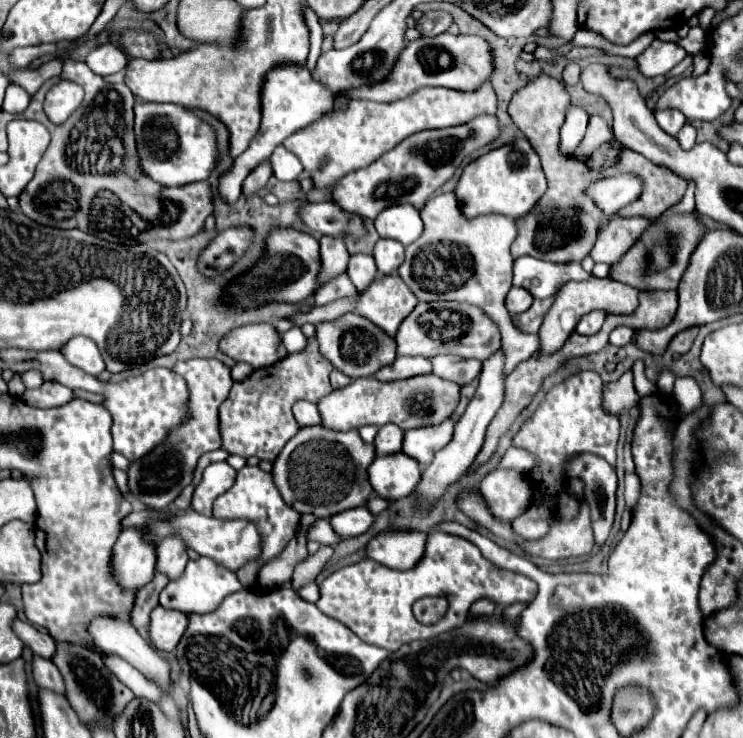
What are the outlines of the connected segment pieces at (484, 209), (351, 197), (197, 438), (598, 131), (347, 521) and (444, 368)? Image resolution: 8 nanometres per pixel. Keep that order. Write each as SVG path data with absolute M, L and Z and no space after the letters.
M516 139L468 163L458 181L456 197L466 217L498 213L516 219L526 215L544 195L544 191L546 191L546 177L538 153L526 139Z
M480 115L466 125L420 131L416 135L410 135L368 167L352 171L338 179L332 187L332 201L344 211L368 219L374 219L386 207L400 203L410 203L416 209L422 209L426 199L456 173L462 159L472 151L488 145L492 139L498 137L498 133L498 119L494 115Z
M188 359L178 361L172 371L176 371L180 377L184 377L188 385L188 419L180 423L180 427L174 427L168 433L168 439L156 447L156 451L150 451L144 455L144 459L138 459L136 463L130 463L128 467L128 489L134 499L144 503L150 509L166 509L180 491L192 481L194 469L198 459L206 451L214 451L222 447L220 437L220 425L218 425L218 407L228 397L228 391L232 387L230 367L224 365L218 359Z
M592 115L588 131L586 131L586 137L582 139L582 143L578 145L578 149L574 151L574 157L588 159L596 147L600 147L602 143L606 143L610 139L612 139L612 129L608 127L608 123L602 117Z
M356 507L352 511L342 511L340 515L334 515L330 519L334 531L346 539L346 537L356 537L362 535L364 531L370 529L370 525L374 523L374 515L366 509L366 507Z
M436 355L432 359L434 365L434 373L442 379L454 381L460 387L468 385L480 371L482 371L482 363L476 359L460 359L456 355Z

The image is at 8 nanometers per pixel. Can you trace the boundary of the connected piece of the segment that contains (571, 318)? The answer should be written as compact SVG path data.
M593 277L586 281L580 281L580 283L566 283L558 293L556 293L556 299L552 303L552 307L546 311L544 315L544 321L540 325L540 331L538 331L538 337L540 337L540 351L538 355L550 355L552 351L558 351L568 335L576 329L578 321L582 315L590 313L590 311L606 311L608 315L610 313L616 313L616 315L632 315L635 309L639 305L639 290L629 285L613 281L609 278L596 278Z

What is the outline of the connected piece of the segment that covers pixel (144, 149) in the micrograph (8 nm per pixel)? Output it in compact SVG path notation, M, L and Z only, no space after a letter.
M144 103L134 105L136 141L142 169L158 183L178 187L192 181L204 181L218 165L216 131L196 117L190 109L174 103Z

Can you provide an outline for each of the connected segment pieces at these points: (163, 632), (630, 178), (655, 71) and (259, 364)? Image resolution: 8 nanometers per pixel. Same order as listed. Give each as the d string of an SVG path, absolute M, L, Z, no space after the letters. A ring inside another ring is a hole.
M158 605L152 611L150 641L158 651L174 651L188 627L188 613L176 609L164 609Z
M628 173L594 183L588 189L588 195L594 197L596 205L602 209L606 219L610 219L618 209L638 199L640 191L642 191L642 181L636 175Z
M654 39L650 43L650 47L640 53L636 57L636 65L638 71L646 77L656 77L656 75L666 75L670 69L674 69L688 53L676 45L676 43L668 43L668 41L660 41Z
M258 323L232 329L222 337L218 349L236 363L244 361L254 369L262 369L274 365L280 359L276 353L278 343L280 335L276 329L270 323Z

